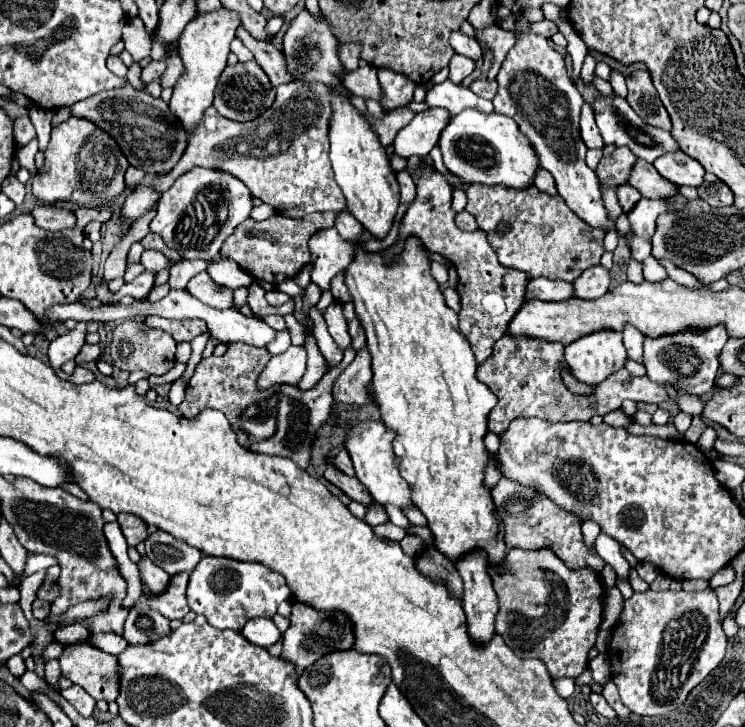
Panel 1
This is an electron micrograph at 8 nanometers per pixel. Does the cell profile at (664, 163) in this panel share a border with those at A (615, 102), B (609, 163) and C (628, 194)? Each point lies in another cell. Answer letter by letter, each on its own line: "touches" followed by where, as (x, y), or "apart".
A: touches (665, 153)
B: apart
C: apart

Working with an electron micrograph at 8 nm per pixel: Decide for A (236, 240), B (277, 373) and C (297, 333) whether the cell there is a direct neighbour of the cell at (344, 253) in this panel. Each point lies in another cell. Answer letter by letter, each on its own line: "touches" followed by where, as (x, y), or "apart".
A: touches (311, 236)
B: apart
C: apart

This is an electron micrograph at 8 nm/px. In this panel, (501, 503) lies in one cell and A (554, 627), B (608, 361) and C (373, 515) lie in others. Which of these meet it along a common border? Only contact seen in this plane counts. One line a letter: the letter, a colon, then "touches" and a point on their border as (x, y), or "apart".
A: touches (558, 556)
B: apart
C: apart

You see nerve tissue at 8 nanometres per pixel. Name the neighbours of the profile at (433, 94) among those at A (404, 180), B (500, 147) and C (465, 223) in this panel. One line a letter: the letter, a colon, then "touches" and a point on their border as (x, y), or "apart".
A: apart
B: touches (473, 109)
C: apart

